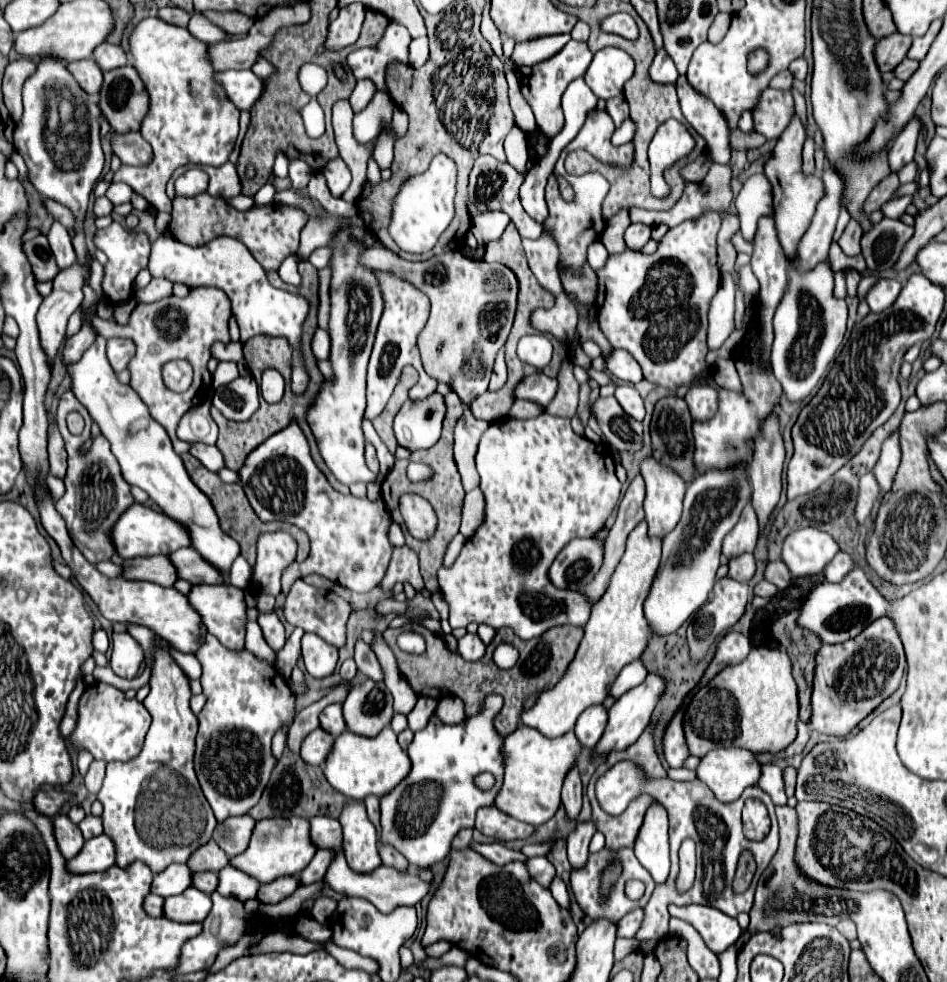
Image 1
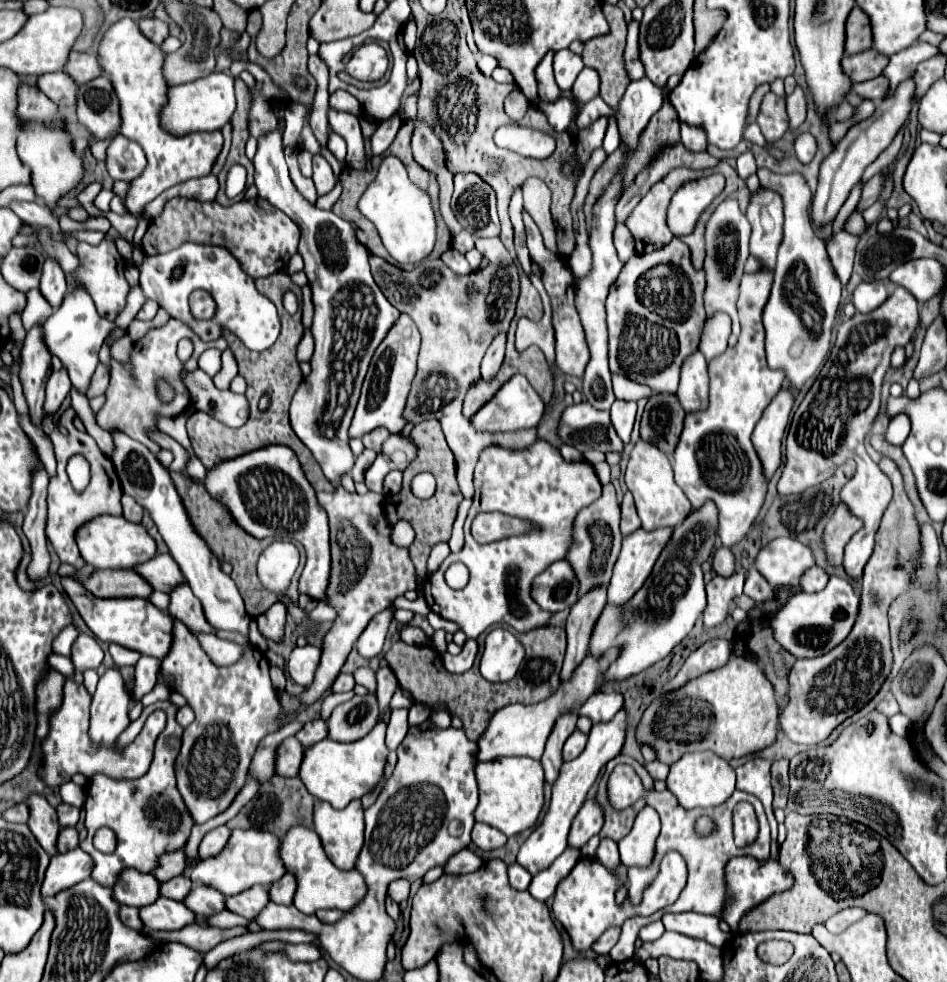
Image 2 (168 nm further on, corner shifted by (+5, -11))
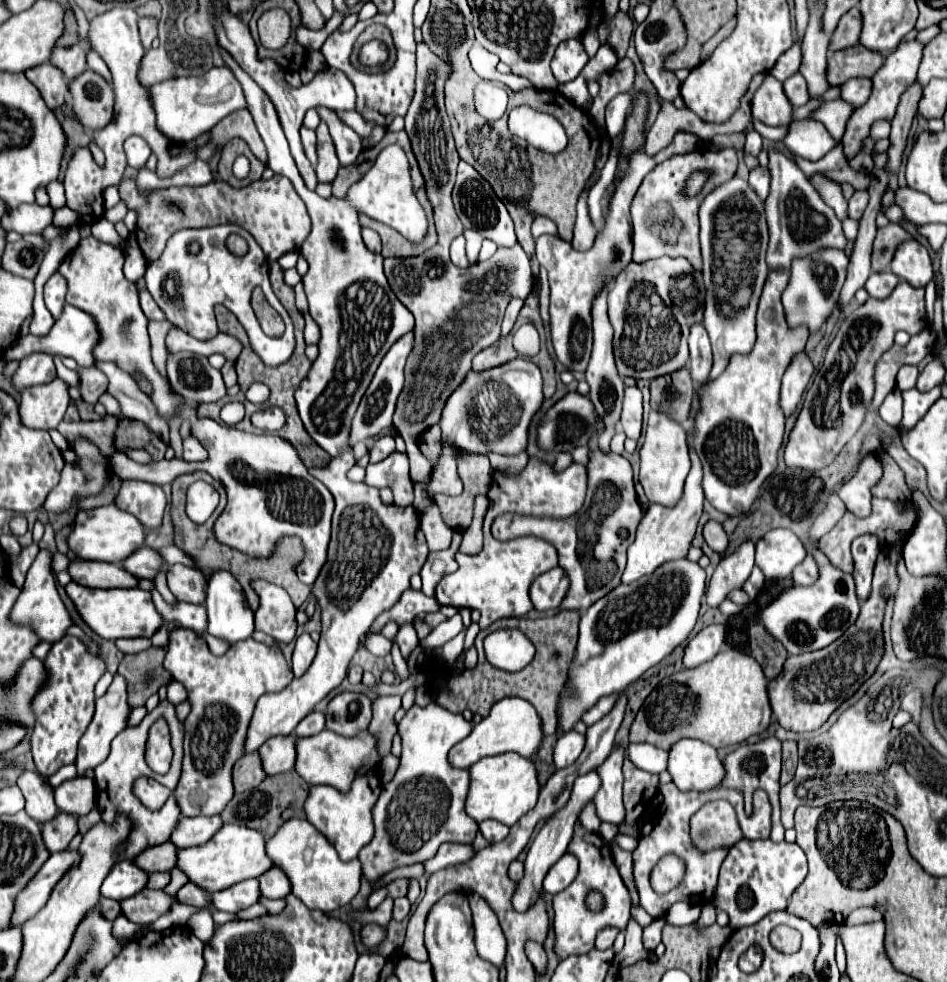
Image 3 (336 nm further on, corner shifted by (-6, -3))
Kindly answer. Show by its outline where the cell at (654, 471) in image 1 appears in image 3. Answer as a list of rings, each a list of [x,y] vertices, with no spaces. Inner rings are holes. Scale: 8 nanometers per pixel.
[[[651,412],[639,456],[641,456],[639,484],[643,486],[647,500],[651,504],[663,504],[665,508],[673,508],[683,496],[683,484],[691,470],[689,450],[685,444],[685,428],[661,412]]]

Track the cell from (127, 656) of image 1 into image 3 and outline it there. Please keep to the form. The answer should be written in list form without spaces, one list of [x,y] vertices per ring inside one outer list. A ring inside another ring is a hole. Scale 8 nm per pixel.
[[[115,674],[109,690],[97,698],[97,710],[95,710],[95,716],[87,728],[87,732],[83,734],[83,738],[79,740],[79,754],[77,754],[77,772],[79,776],[83,776],[83,772],[87,768],[95,768],[97,764],[101,764],[107,756],[109,756],[109,746],[111,746],[111,740],[127,726],[129,722],[129,714],[131,714],[131,706],[127,704],[127,682],[123,680],[123,676]]]

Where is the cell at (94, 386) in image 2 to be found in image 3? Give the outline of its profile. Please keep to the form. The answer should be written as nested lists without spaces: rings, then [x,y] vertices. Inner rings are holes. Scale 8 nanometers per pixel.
[[[79,368],[79,374],[81,374],[83,400],[95,404],[99,396],[107,390],[107,376],[103,376],[103,372],[99,372],[97,368]]]

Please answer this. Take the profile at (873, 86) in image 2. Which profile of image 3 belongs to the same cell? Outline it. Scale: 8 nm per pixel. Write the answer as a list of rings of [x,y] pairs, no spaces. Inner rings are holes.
[[[851,78],[841,86],[841,98],[859,108],[871,96],[871,80],[869,78]]]

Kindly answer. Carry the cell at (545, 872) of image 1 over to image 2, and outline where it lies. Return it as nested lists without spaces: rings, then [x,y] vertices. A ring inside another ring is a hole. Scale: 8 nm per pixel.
[[[520,864],[508,866],[508,878],[510,878],[510,886],[514,890],[526,890],[532,880],[532,876],[524,868],[520,868]]]

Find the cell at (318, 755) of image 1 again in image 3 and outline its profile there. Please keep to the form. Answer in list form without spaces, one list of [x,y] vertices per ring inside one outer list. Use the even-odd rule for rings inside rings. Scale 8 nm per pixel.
[[[287,734],[287,736],[277,736],[267,740],[261,748],[261,760],[263,760],[263,770],[271,776],[271,774],[281,774],[281,772],[289,772],[295,768],[295,734]]]

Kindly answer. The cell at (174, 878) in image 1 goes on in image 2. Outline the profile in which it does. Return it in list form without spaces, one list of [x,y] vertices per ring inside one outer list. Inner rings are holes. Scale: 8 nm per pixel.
[[[124,868],[114,886],[112,886],[112,898],[118,904],[126,904],[126,906],[148,906],[152,904],[152,900],[160,898],[158,894],[158,880],[152,874],[142,874],[136,872],[134,868]]]

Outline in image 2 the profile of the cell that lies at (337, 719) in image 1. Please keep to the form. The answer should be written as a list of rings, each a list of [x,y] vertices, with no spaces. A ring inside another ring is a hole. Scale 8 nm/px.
[[[312,720],[312,722],[306,722],[302,726],[300,732],[296,732],[296,738],[300,740],[302,746],[312,746],[320,740],[324,740],[328,736],[328,728],[326,728],[326,722],[324,720]]]

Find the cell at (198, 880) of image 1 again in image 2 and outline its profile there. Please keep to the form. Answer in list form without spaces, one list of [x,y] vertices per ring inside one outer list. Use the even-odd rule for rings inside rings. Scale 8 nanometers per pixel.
[[[176,876],[174,880],[160,882],[160,896],[172,898],[172,900],[182,900],[188,894],[190,888],[192,888],[192,882],[188,878]]]

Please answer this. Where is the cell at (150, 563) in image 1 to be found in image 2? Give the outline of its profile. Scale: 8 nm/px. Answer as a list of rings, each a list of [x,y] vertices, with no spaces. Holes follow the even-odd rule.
[[[94,570],[82,586],[98,598],[148,598],[152,588],[134,570]]]

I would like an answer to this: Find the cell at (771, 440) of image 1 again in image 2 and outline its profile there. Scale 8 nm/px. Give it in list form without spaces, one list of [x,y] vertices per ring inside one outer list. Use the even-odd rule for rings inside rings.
[[[784,386],[766,406],[760,422],[754,428],[752,442],[764,464],[764,474],[770,478],[782,460],[782,436],[788,426],[790,410],[794,406],[794,390]]]

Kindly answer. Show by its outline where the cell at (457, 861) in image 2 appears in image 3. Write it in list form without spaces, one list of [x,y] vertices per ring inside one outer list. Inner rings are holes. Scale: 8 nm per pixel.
[[[443,844],[431,860],[423,862],[425,874],[429,876],[429,874],[433,874],[437,870],[443,870],[447,866],[463,864],[463,862],[471,860],[471,856],[475,856],[475,848],[471,844]]]

